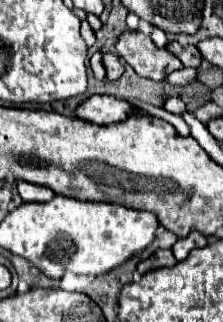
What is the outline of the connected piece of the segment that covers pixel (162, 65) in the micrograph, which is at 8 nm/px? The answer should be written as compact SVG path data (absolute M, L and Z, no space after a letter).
M140 30L124 32L116 42L116 50L138 76L150 80L162 80L166 74L182 68L182 62L176 56L172 56L166 48L158 48L150 36Z

